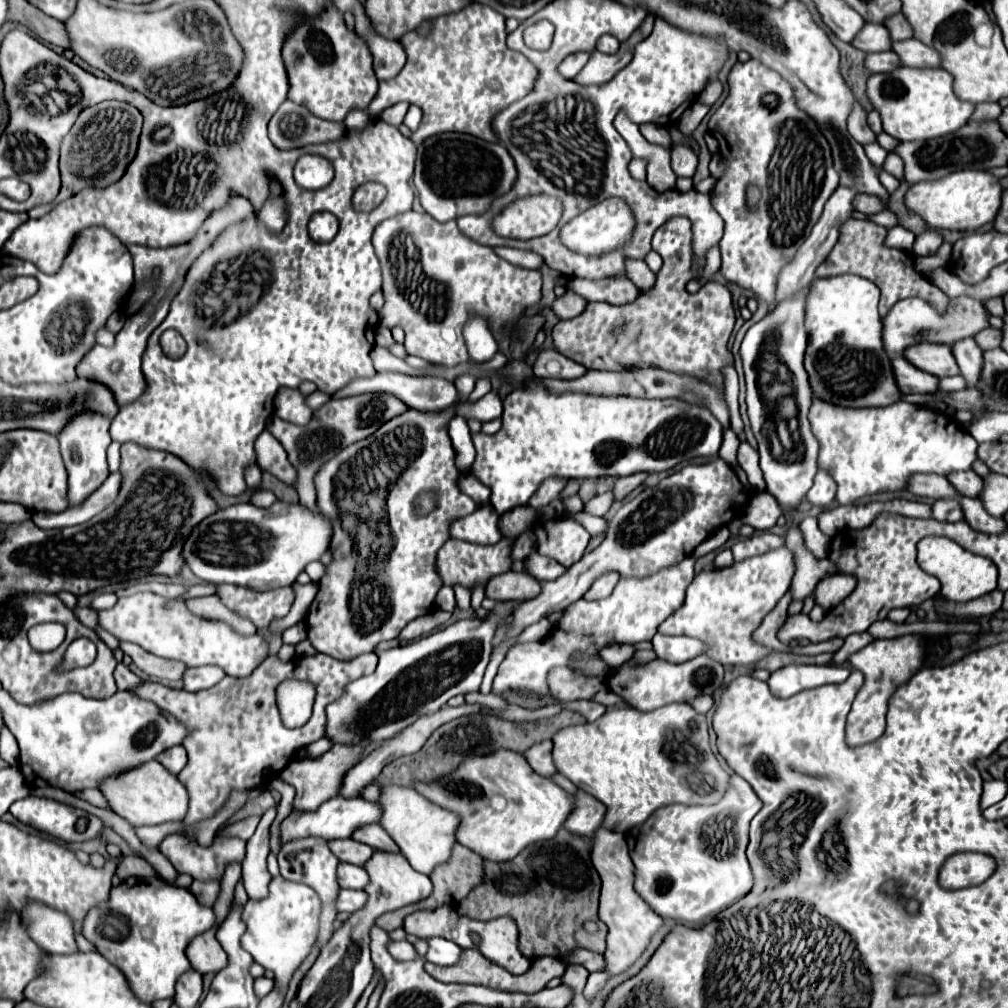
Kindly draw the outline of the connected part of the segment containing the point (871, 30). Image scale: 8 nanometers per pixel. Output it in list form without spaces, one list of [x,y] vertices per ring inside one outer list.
[[[863,24],[863,30],[859,30],[851,46],[863,52],[883,52],[883,50],[891,50],[891,38],[885,26]]]

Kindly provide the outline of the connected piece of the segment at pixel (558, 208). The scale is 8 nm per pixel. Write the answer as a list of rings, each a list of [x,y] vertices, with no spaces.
[[[527,196],[507,204],[491,222],[503,238],[531,240],[549,234],[561,220],[563,204],[555,196]]]

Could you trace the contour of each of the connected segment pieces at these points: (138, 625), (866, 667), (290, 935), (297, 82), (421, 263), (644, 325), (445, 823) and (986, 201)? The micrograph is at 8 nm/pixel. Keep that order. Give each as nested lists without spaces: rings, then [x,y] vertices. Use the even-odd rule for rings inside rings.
[[[151,592],[119,598],[119,602],[111,610],[99,612],[99,624],[107,632],[111,632],[117,640],[139,644],[143,650],[155,656],[179,660],[187,666],[215,664],[223,668],[225,674],[235,678],[251,674],[259,666],[259,662],[267,658],[267,644],[259,634],[239,636],[223,622],[201,620],[189,614],[185,602],[163,598]]]
[[[907,634],[901,638],[887,638],[887,640],[873,640],[859,652],[849,656],[849,664],[863,672],[865,682],[853,702],[853,708],[847,718],[847,746],[859,746],[877,740],[885,732],[885,714],[887,714],[887,700],[891,698],[893,690],[899,684],[905,684],[921,666],[923,666],[923,636]]]
[[[281,876],[273,878],[269,884],[269,896],[257,902],[247,902],[243,908],[243,922],[247,930],[241,938],[241,946],[253,956],[257,964],[275,974],[275,988],[287,988],[293,972],[301,966],[301,962],[309,956],[311,946],[315,942],[315,930],[319,926],[319,910],[321,902],[315,890],[305,884],[295,884]]]
[[[331,6],[331,10],[323,10],[319,18],[311,18],[311,22],[303,22],[287,42],[283,42],[283,62],[287,64],[287,80],[291,82],[289,100],[305,106],[311,114],[325,118],[325,120],[337,120],[343,122],[345,114],[353,108],[365,110],[371,102],[371,98],[377,94],[377,78],[371,66],[373,56],[369,54],[369,46],[365,38],[357,36],[353,30],[347,28],[343,14]]]
[[[403,212],[395,218],[381,222],[373,232],[373,248],[381,262],[383,286],[381,292],[385,296],[385,306],[379,312],[381,324],[393,328],[403,326],[405,330],[405,348],[411,356],[419,356],[433,364],[457,366],[459,362],[467,362],[467,348],[463,342],[463,324],[471,316],[487,316],[493,332],[501,332],[501,328],[517,318],[527,306],[539,302],[541,298],[541,274],[539,270],[525,270],[513,266],[499,258],[493,248],[477,244],[459,232],[455,220],[439,224],[425,212]],[[415,246],[419,248],[419,256],[415,258]]]
[[[669,218],[653,236],[653,250],[663,258],[663,268],[656,274],[653,289],[640,292],[635,302],[623,306],[589,302],[581,316],[559,320],[553,328],[555,348],[587,370],[621,372],[655,366],[693,376],[723,392],[721,370],[733,364],[733,354],[727,348],[735,326],[733,298],[723,284],[713,284],[713,293],[691,294],[685,290],[689,280],[701,278],[703,274],[701,268],[693,268],[691,242],[693,232],[689,218]]]
[[[385,784],[381,786],[379,794],[379,806],[383,806],[383,830],[391,834],[395,844],[399,846],[401,854],[407,858],[407,862],[421,874],[431,874],[437,864],[443,864],[451,856],[455,840],[455,830],[459,826],[459,816],[451,810],[445,810],[421,794],[417,794],[413,788],[397,786],[397,784]]]
[[[959,170],[941,180],[913,184],[905,194],[905,206],[921,216],[929,228],[973,232],[995,220],[1001,206],[1001,186],[997,178],[985,170]]]

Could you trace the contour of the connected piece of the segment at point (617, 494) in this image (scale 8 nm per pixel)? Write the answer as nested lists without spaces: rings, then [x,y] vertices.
[[[633,474],[627,478],[617,478],[615,490],[613,490],[613,502],[621,502],[633,488],[637,488],[641,482],[645,482],[647,474]]]

